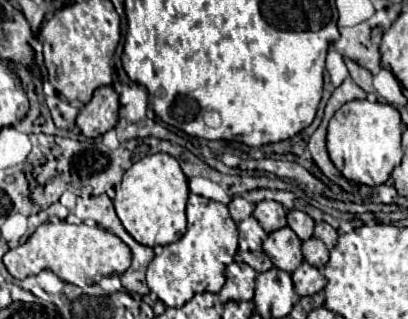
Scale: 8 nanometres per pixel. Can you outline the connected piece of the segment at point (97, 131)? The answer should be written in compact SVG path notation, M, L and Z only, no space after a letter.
M99 87L93 99L79 111L77 127L85 137L99 137L113 129L119 119L119 95L113 87Z

